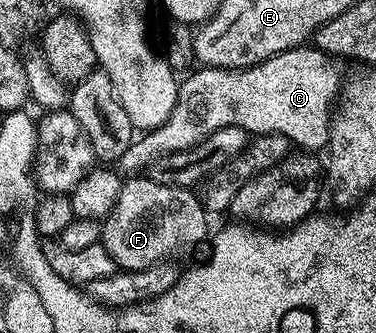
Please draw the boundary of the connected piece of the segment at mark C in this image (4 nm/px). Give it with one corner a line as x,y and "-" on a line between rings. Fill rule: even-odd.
304,44
242,70
204,66
197,68
199,70
179,82
177,102
165,124
134,139
119,161
120,169
122,167
129,174
144,171
155,159
189,150
223,127
239,127
248,134
283,134
296,147
309,152
322,151
327,145
327,139
331,137
333,101
341,88
341,80
337,78
335,66
331,62
334,61
322,50
316,50
314,45

